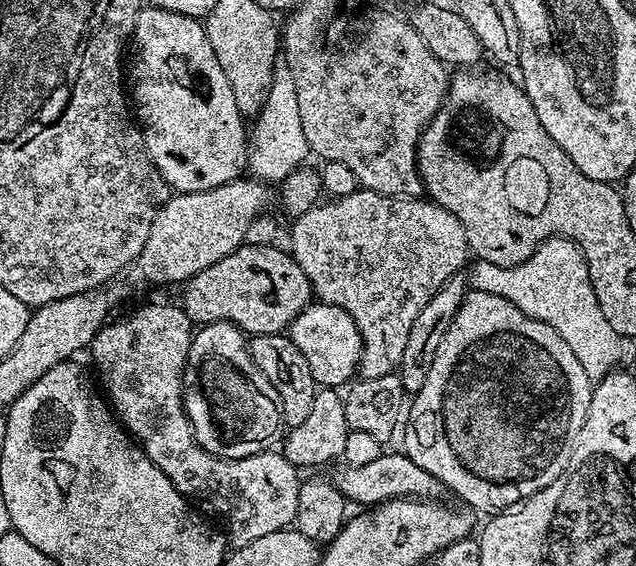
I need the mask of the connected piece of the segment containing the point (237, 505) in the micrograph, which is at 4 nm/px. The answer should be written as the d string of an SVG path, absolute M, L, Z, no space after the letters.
M177 303L145 305L122 321L110 320L93 337L91 354L97 364L96 376L99 381L101 376L103 389L105 384L104 392L117 420L149 456L151 463L155 463L155 467L159 467L159 471L171 479L173 486L186 499L202 501L203 504L210 505L219 516L226 517L224 528L227 530L228 544L233 549L247 547L247 543L255 543L255 539L263 539L263 535L271 535L271 531L288 529L296 522L302 478L297 466L289 462L281 451L256 453L243 459L223 459L197 448L193 428L181 398L181 384L185 378L185 364L194 332L194 322L189 320L185 310Z

